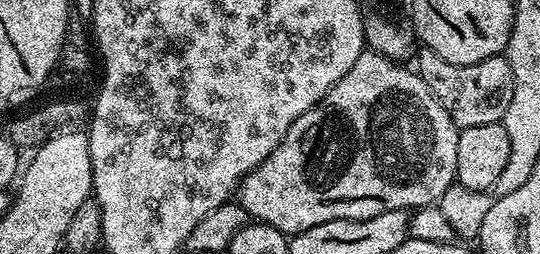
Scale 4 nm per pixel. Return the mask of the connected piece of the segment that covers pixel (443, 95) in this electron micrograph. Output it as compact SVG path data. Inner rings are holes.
M422 46L416 52L416 59L417 76L427 85L427 89L431 89L439 105L447 109L451 121L458 129L471 125L491 125L504 120L507 105L511 105L511 97L517 84L513 79L509 60L504 54L492 55L475 65L451 65L451 61L443 61L439 53Z

